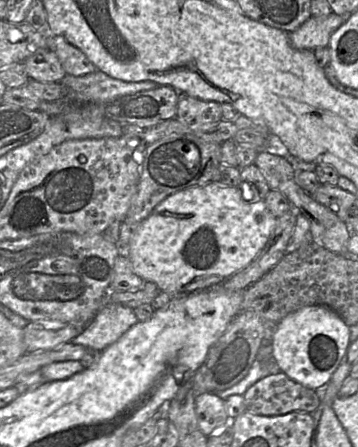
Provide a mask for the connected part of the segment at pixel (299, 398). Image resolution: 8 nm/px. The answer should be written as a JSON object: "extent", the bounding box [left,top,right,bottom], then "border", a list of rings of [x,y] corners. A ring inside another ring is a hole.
{"extent":[243,371,321,416],"border":[[[281,371],[259,380],[243,396],[246,411],[263,416],[280,416],[291,412],[307,412],[312,414],[321,403],[315,390],[306,388],[293,381]]]}

